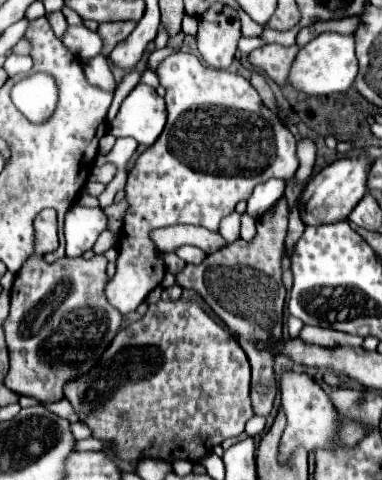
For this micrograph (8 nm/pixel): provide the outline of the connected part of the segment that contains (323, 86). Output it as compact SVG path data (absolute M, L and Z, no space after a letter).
M322 33L298 51L296 59L292 61L292 73L288 83L306 95L344 93L352 87L356 71L358 71L358 61L354 55L354 37L338 33Z

